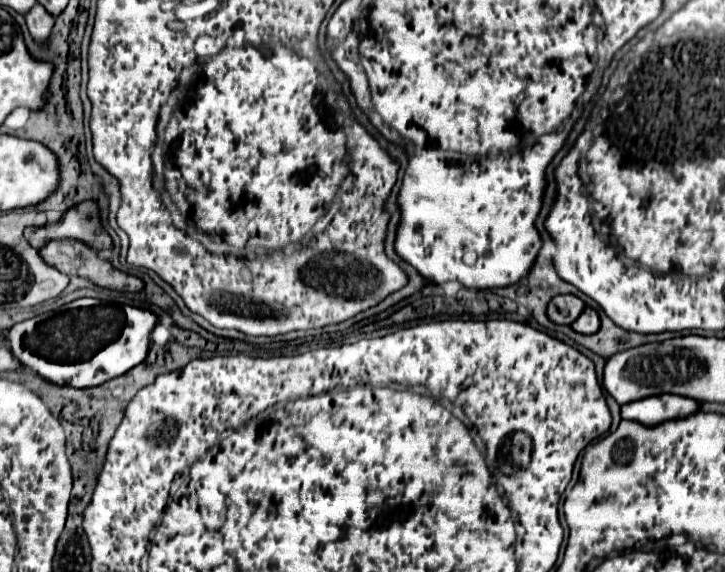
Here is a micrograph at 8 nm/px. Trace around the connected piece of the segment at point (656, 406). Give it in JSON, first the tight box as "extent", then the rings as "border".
{"extent":[621,394,699,426],"border":[[[665,394],[665,396],[649,396],[645,400],[637,400],[621,406],[621,418],[637,420],[645,426],[657,426],[665,420],[685,418],[697,410],[699,410],[697,400]]]}

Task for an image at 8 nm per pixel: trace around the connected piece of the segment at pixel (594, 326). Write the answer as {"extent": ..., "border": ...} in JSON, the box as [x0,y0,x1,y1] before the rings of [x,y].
{"extent":[571,308,599,334],"border":[[[585,308],[581,316],[571,324],[571,328],[579,334],[593,334],[599,330],[599,316],[593,308]]]}

